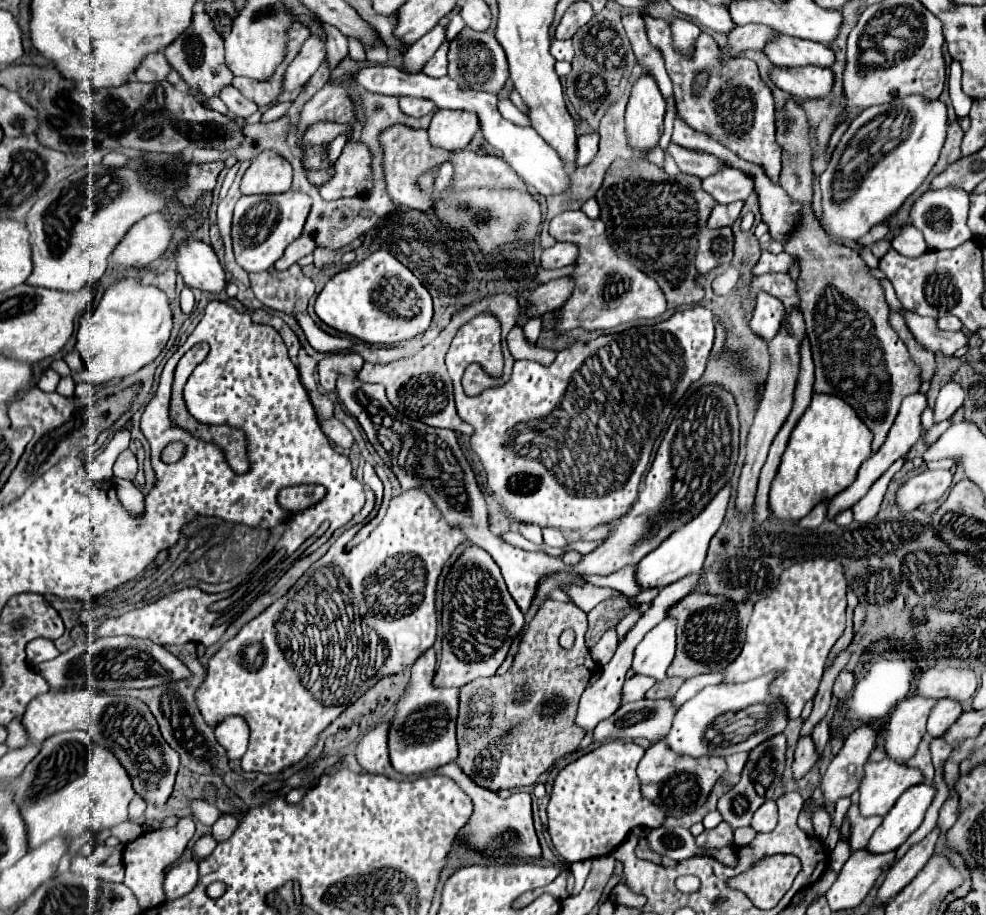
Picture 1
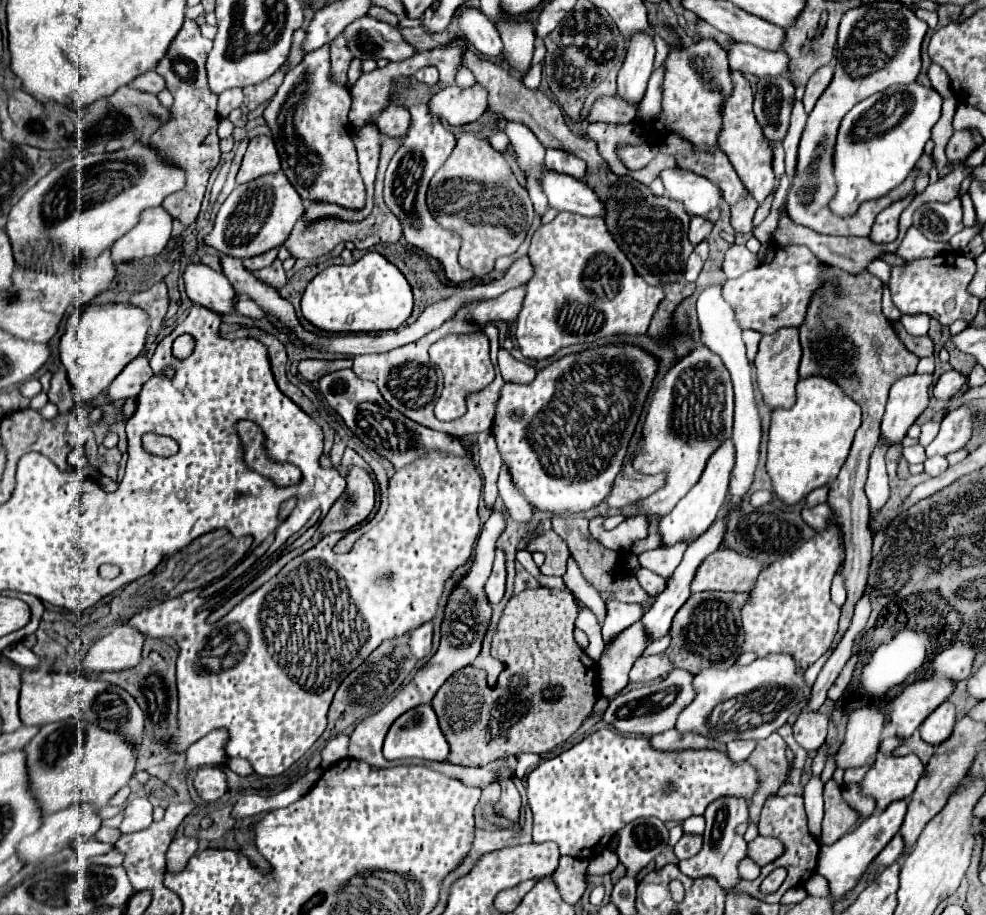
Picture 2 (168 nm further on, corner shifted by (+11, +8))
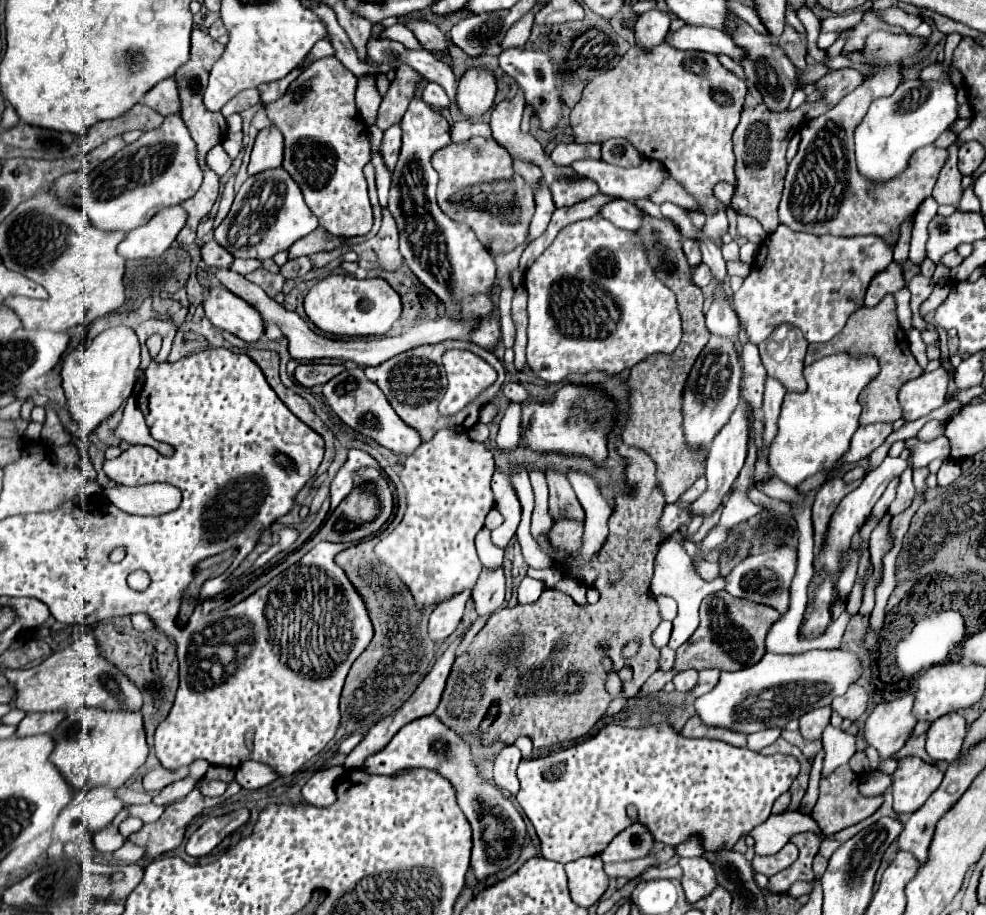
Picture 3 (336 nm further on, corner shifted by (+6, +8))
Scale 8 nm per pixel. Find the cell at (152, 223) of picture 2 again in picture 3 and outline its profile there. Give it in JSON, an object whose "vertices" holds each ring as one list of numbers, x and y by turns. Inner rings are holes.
{"vertices":[[169,206,159,210,149,224,131,230,119,244,119,254,125,260,131,258,159,258,177,238,179,230,185,226,187,214,181,206]]}

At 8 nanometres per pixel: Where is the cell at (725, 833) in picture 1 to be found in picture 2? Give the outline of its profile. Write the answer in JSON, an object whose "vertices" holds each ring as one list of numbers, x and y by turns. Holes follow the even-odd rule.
{"vertices":[[684,834,682,840,674,846,674,854,678,860,684,860,684,858,692,858,700,852,700,846,702,846,702,838,700,836,690,836,690,834]]}

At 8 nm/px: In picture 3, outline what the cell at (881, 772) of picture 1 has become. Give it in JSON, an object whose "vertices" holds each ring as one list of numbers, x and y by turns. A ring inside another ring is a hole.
{"vertices":[[901,758,897,760,897,770,893,772,891,778,893,778,893,810,897,814,911,814,917,808,921,808,927,802,927,798,939,788,943,772,935,764,929,764,921,758]]}

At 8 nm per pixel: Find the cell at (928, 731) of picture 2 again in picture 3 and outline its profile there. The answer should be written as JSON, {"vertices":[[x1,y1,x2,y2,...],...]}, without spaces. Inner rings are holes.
{"vertices":[[949,712,937,718,927,730,927,754,933,760,957,760,965,734,967,722,957,712]]}

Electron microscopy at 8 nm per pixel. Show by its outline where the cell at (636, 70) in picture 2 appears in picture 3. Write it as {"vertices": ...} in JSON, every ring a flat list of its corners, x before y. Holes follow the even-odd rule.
{"vertices":[[649,10,639,16,635,22,635,40,637,46,643,50,651,50,665,42,665,36,669,32,669,14,661,10]]}

